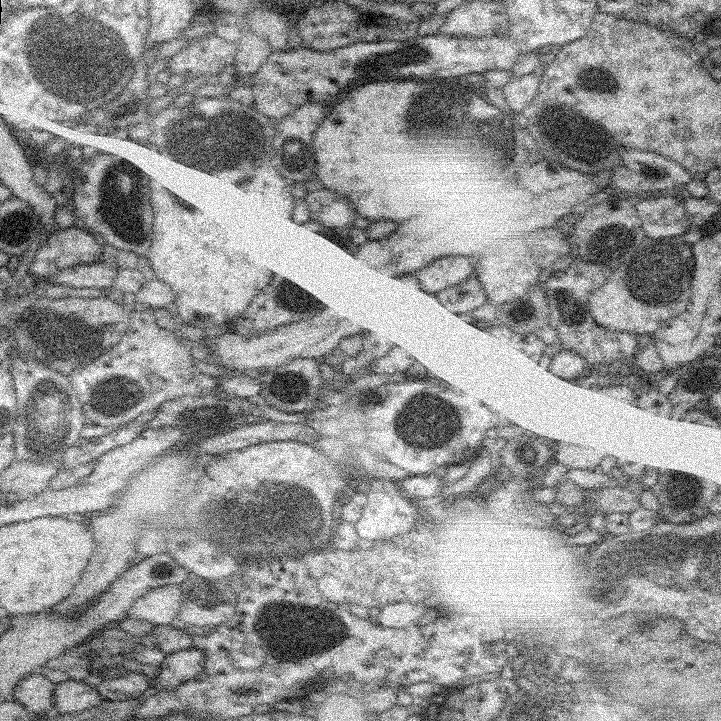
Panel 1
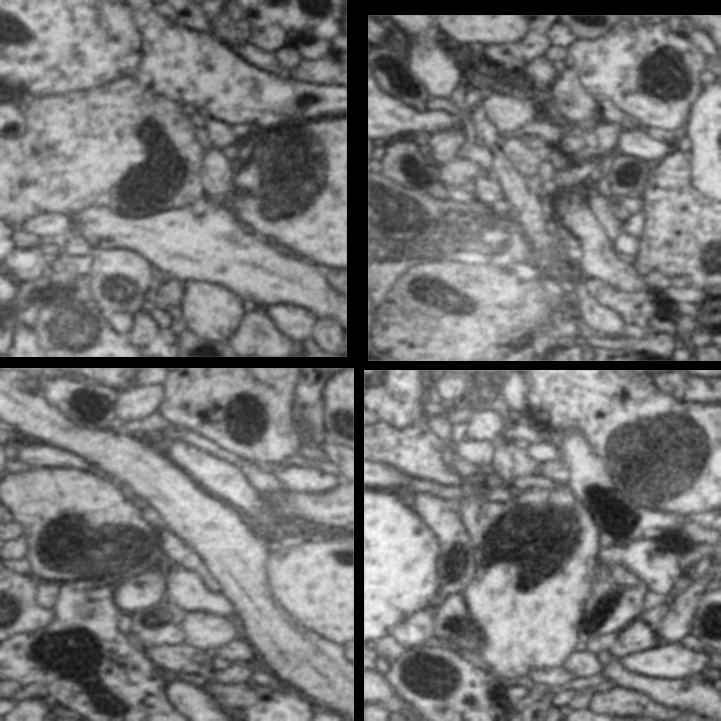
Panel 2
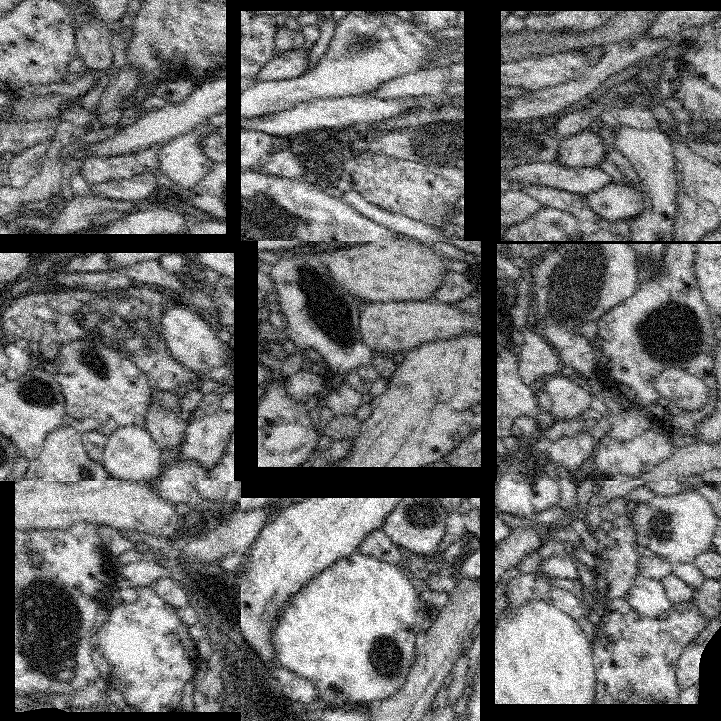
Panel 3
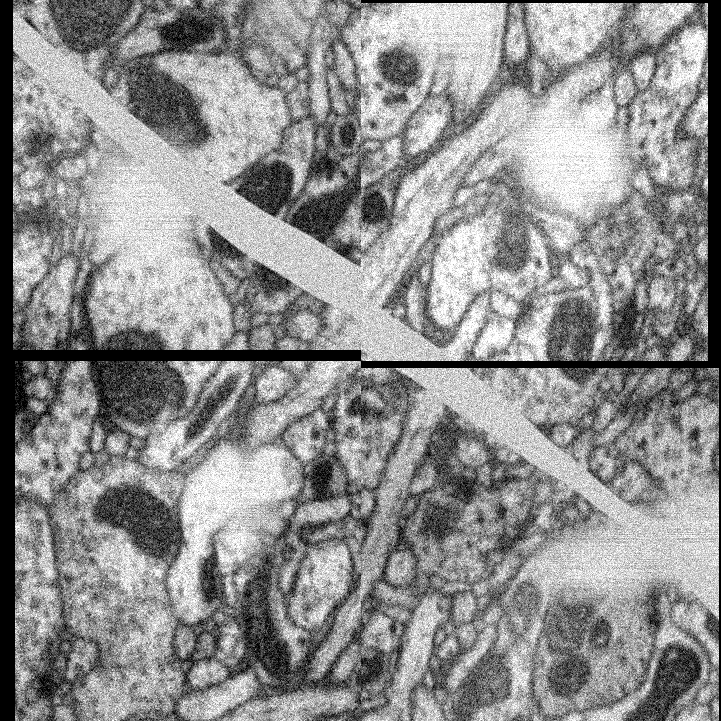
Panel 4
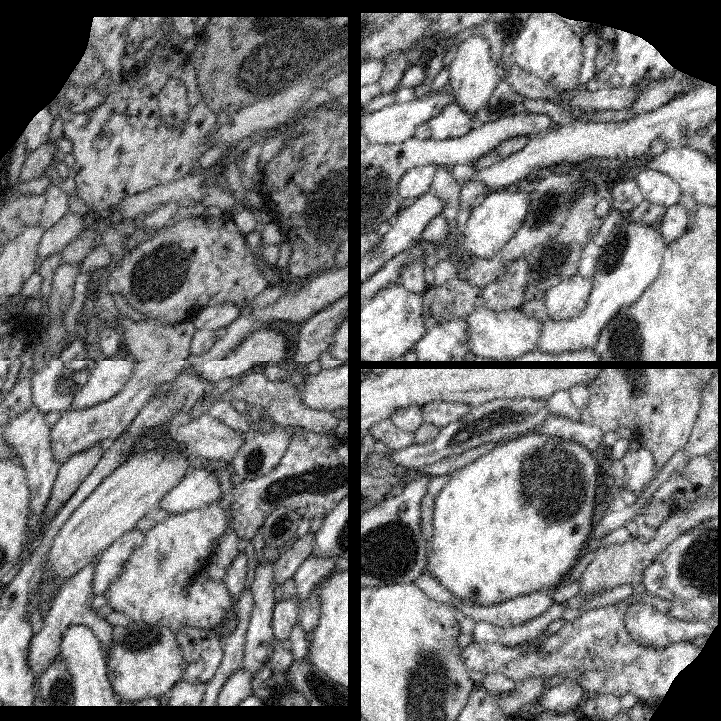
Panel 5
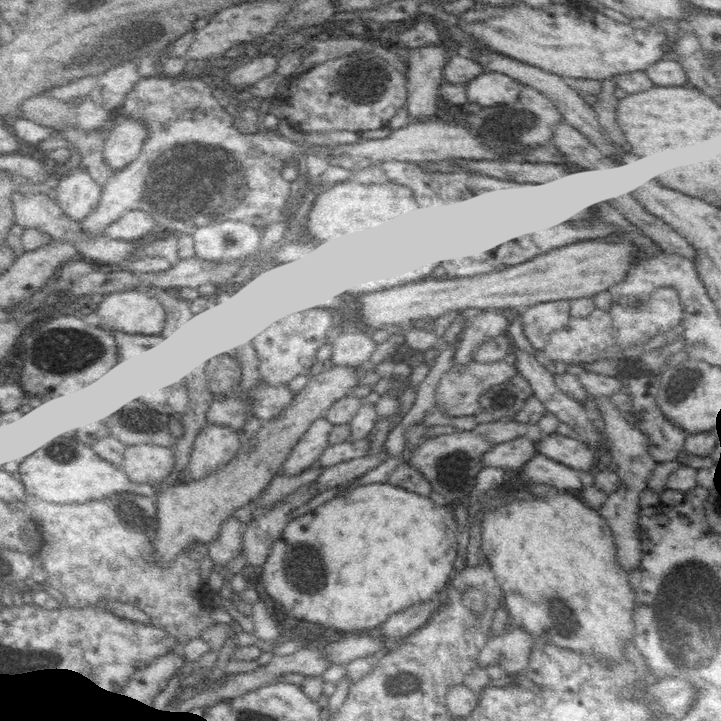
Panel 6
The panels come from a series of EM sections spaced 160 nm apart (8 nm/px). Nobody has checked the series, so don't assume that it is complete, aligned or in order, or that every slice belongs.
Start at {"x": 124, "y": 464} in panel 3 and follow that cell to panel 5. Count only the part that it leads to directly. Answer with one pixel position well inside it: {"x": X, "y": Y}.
{"x": 568, "y": 298}

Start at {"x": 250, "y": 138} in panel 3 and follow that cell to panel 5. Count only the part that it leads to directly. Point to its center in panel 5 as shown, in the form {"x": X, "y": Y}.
{"x": 394, "y": 124}

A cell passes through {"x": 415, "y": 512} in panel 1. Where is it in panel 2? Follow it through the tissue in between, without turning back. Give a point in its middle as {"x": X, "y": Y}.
{"x": 717, "y": 107}

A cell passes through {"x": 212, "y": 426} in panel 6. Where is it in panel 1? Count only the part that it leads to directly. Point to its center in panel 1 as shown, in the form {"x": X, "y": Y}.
{"x": 507, "y": 271}

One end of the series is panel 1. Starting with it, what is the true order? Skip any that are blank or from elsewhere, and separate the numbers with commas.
1, 2, 4, 5, 6, 3

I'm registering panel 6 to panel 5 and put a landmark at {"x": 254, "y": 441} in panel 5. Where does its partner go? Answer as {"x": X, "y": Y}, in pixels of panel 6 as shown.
{"x": 474, "y": 330}

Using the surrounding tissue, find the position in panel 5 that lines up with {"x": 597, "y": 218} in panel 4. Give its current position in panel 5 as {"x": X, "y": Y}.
{"x": 80, "y": 360}

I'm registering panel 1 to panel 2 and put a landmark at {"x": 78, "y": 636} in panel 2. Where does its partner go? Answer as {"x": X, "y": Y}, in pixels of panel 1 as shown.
{"x": 281, "y": 616}

